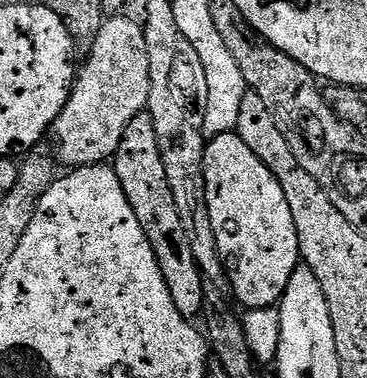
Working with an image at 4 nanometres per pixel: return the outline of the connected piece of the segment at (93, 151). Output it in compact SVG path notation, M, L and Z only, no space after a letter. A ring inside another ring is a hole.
M110 16L100 28L94 46L88 51L86 63L81 63L74 79L70 99L52 127L52 138L58 145L56 158L63 167L97 166L113 159L124 136L124 128L148 104L148 48L144 44L141 25L130 18Z

